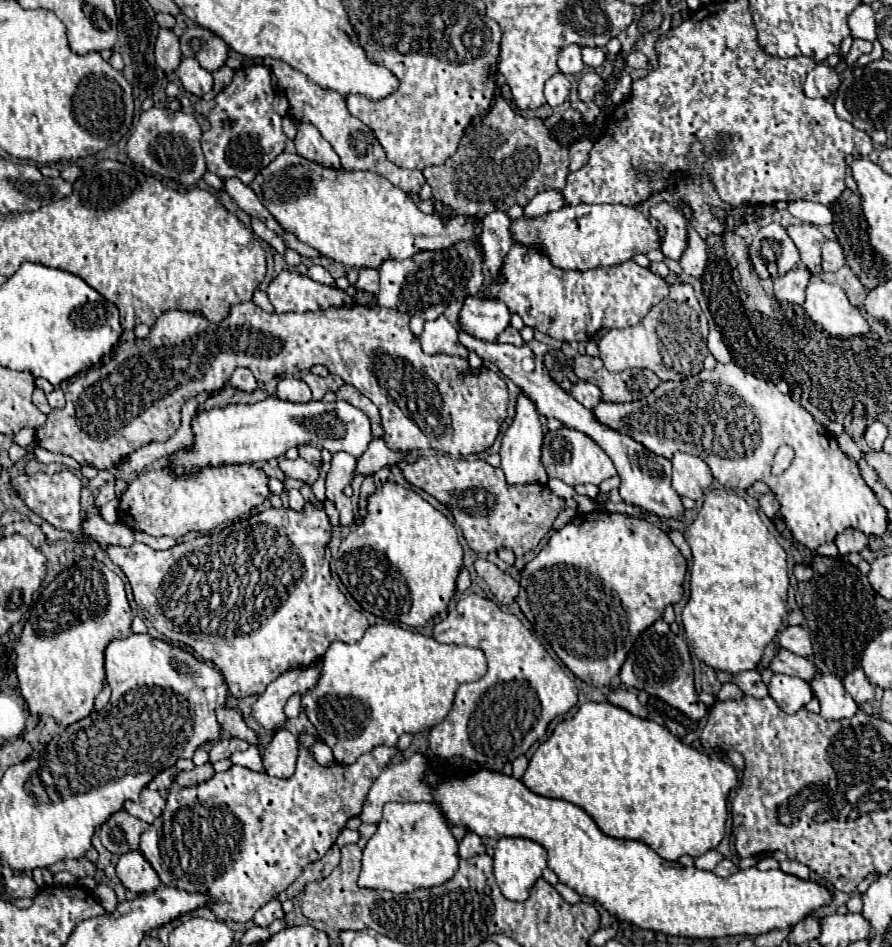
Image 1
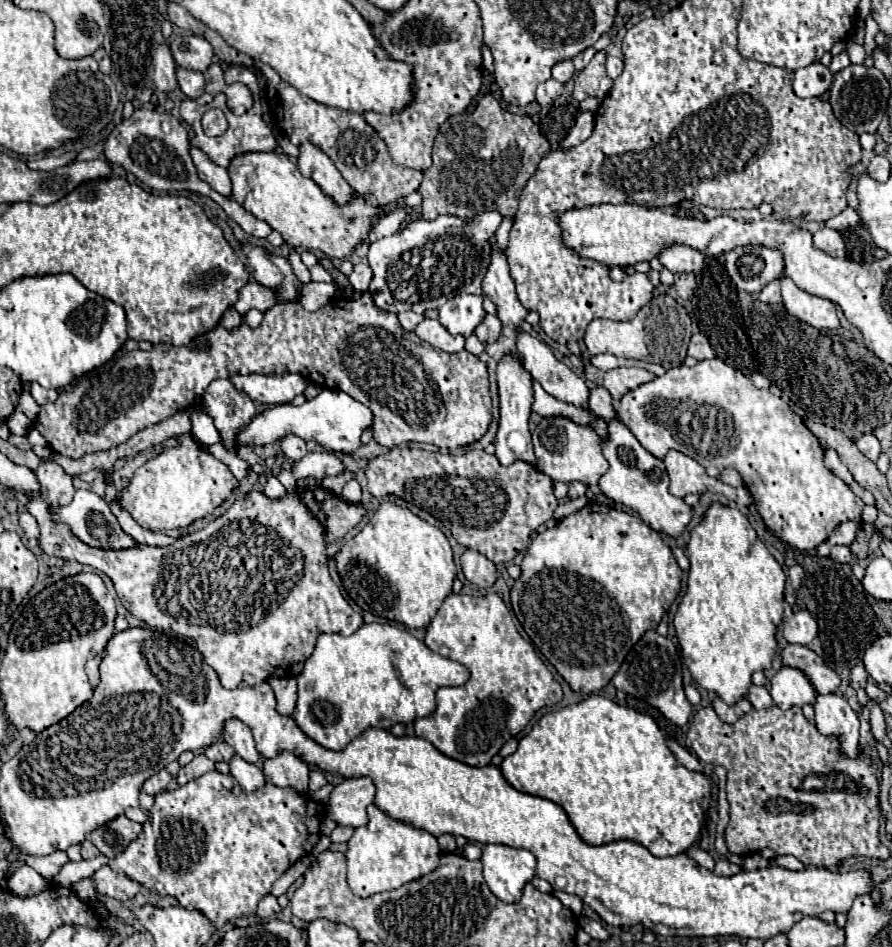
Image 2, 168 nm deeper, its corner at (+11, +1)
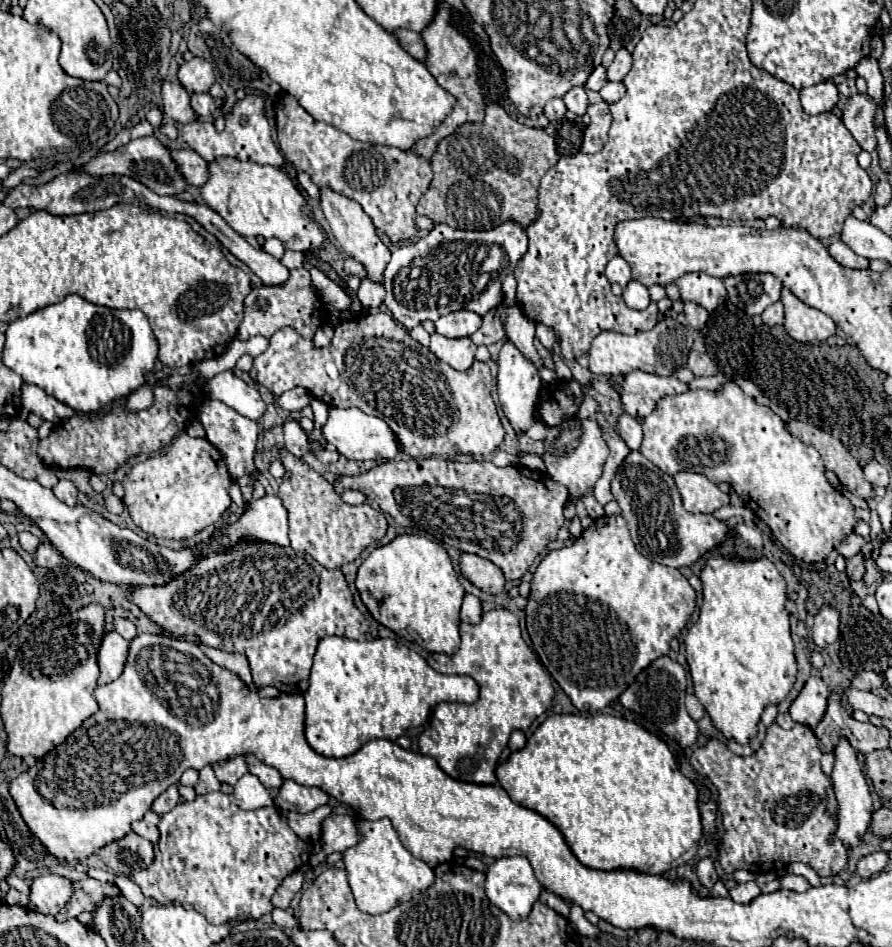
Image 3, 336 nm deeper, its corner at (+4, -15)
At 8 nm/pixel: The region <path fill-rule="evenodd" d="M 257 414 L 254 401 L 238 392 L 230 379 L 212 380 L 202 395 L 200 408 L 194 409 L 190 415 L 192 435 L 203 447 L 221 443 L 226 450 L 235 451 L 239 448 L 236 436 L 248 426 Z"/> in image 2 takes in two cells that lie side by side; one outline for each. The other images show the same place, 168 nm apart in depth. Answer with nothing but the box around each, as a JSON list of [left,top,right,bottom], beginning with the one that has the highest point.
[[200,379,257,450],[190,408,221,447]]

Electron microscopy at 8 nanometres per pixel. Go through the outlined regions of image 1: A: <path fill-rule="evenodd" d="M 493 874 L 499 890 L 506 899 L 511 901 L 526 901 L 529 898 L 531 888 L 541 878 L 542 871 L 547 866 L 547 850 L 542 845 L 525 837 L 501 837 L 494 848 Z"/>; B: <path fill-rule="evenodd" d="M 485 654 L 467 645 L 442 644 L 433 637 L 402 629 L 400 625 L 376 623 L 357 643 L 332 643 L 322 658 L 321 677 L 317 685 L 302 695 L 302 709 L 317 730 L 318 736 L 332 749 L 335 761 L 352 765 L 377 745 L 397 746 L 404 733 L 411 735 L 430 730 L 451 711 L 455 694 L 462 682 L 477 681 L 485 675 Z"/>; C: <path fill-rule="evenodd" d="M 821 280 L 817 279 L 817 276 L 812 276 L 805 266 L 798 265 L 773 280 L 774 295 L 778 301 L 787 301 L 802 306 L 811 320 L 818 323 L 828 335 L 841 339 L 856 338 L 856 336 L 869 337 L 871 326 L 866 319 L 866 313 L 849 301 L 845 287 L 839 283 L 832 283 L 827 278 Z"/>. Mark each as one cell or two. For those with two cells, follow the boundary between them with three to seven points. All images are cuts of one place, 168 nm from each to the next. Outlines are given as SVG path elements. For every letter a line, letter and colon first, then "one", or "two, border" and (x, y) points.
A: one
B: one
C: two, border (812, 276), (805, 290), (805, 298), (802, 305)

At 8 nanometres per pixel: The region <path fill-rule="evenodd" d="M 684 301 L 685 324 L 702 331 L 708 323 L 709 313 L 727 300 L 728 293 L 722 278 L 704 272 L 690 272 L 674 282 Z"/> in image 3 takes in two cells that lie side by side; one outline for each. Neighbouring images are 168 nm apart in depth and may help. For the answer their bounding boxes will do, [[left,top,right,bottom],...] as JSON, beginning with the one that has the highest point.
[[674,272,728,313],[684,301,709,331]]

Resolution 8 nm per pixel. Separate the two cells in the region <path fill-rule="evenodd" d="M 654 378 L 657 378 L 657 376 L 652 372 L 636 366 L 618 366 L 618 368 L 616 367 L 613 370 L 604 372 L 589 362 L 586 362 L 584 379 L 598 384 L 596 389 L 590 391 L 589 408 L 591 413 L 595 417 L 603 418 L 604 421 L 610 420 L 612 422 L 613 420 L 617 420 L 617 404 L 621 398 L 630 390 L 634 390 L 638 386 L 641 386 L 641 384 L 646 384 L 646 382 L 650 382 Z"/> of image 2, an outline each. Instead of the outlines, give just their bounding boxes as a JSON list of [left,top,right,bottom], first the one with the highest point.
[[584,362,657,405],[589,386,617,421]]

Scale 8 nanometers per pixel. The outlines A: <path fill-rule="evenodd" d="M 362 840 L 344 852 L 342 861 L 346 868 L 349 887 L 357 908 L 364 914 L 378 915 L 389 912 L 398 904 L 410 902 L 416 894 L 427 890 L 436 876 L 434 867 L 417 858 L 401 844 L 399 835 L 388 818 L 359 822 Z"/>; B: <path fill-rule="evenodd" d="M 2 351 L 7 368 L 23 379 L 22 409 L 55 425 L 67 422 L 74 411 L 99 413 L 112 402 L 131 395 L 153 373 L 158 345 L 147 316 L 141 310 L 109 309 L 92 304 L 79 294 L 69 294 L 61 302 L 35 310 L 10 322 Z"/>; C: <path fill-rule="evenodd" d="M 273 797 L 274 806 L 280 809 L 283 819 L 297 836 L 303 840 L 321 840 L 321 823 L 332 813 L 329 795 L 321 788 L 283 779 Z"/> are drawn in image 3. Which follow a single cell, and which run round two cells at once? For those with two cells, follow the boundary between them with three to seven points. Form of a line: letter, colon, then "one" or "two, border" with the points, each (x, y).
A: one
B: two, border (23, 383), (28, 382), (38, 385), (45, 392), (66, 403), (73, 411)
C: two, border (327, 804), (324, 803), (305, 813), (281, 811)

